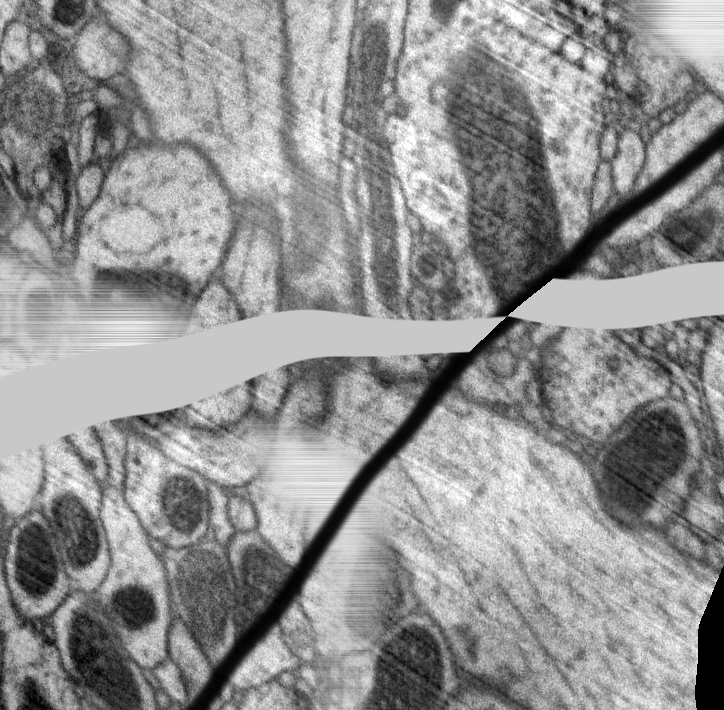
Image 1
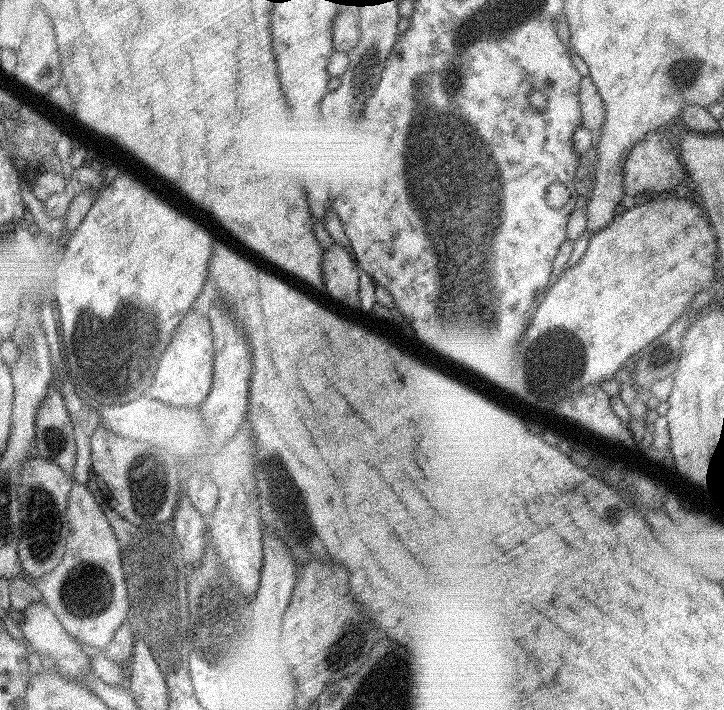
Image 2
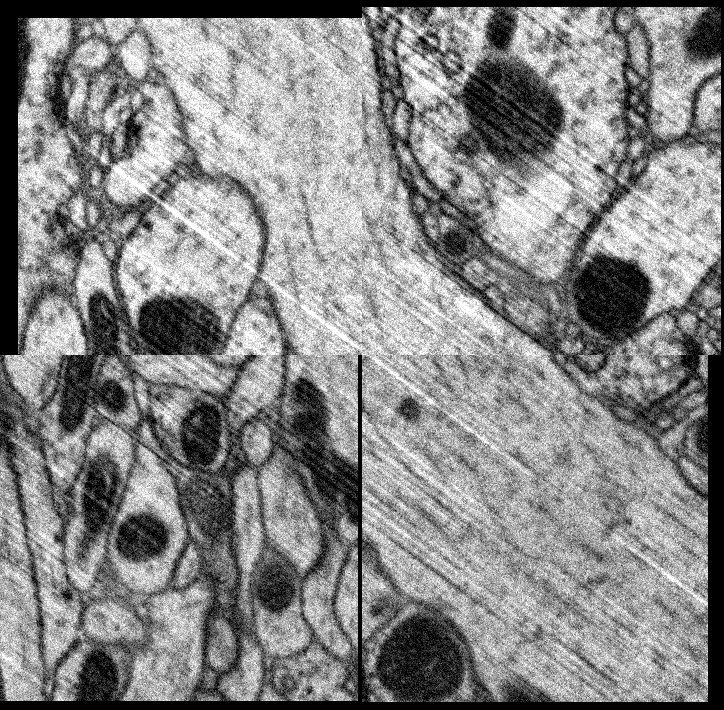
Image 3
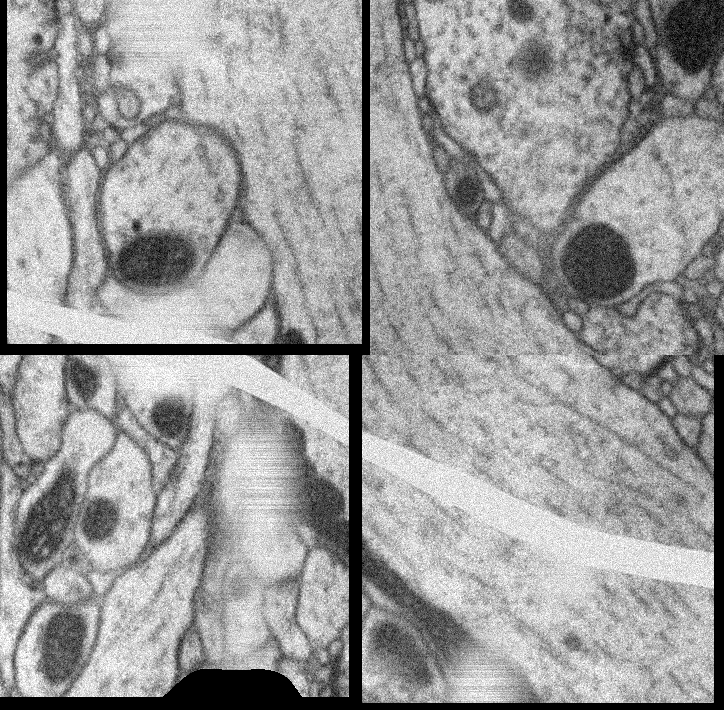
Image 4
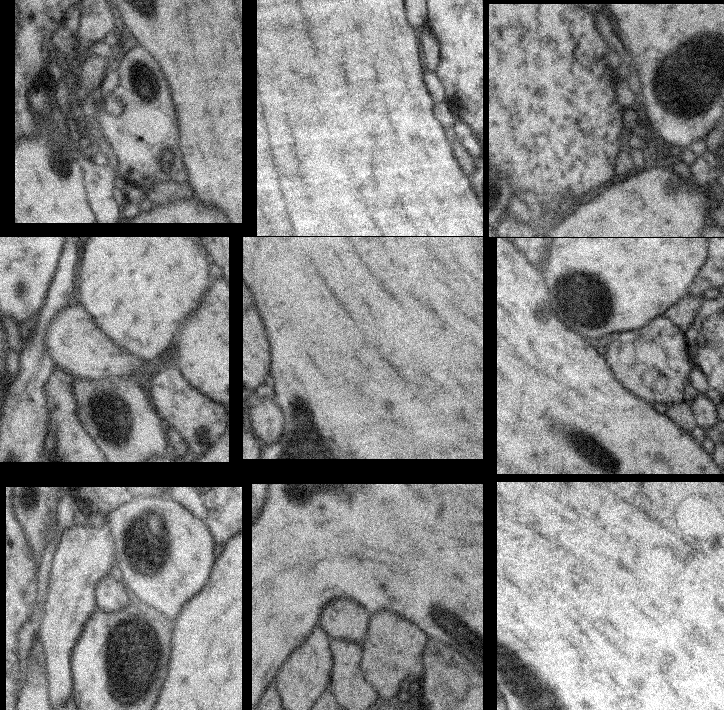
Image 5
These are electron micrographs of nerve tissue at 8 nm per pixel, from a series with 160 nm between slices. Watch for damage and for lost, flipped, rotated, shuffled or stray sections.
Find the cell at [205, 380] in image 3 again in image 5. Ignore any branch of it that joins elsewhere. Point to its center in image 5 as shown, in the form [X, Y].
[81, 347]

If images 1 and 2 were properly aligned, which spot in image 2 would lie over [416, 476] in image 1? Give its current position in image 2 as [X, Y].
[411, 504]

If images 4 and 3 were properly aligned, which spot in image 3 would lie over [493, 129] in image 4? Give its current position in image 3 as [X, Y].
[484, 172]

